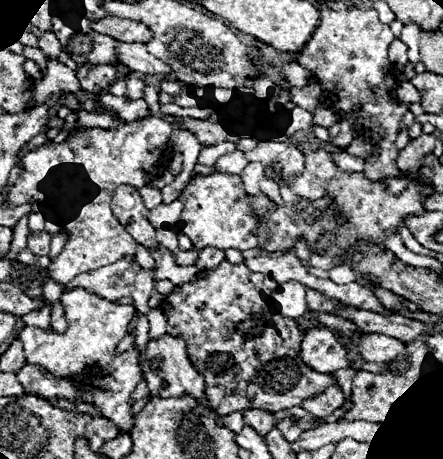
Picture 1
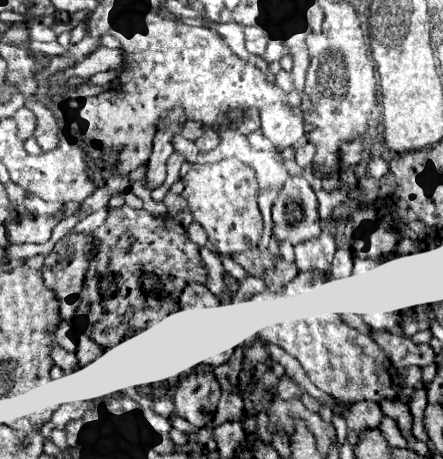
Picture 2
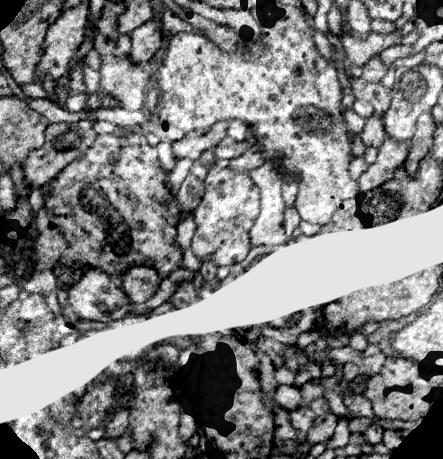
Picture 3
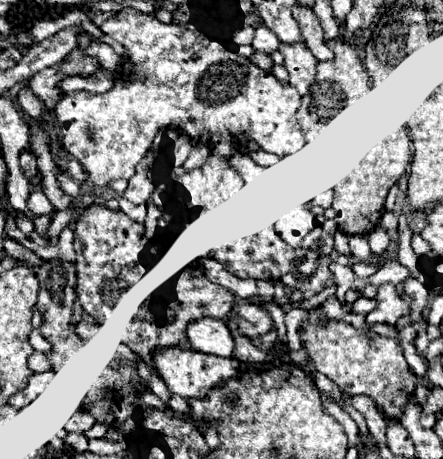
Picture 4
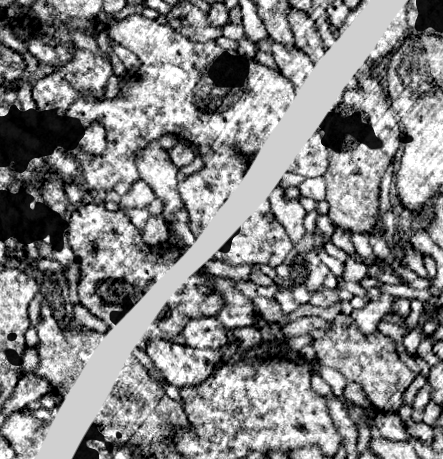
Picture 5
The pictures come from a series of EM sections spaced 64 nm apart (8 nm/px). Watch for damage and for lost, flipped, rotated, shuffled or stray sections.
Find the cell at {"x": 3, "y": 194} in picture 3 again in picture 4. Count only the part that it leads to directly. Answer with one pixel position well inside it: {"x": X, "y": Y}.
{"x": 38, "y": 342}

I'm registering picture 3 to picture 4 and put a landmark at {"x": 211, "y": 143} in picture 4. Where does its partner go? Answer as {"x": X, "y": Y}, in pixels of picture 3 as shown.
{"x": 265, "y": 159}

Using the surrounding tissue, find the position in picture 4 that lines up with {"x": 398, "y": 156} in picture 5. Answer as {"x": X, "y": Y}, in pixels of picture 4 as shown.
{"x": 406, "y": 169}

